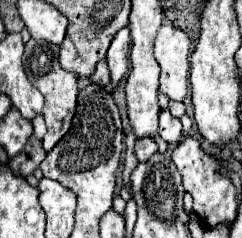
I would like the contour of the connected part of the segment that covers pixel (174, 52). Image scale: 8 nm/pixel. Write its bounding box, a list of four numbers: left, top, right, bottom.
[154,22,190,100]

